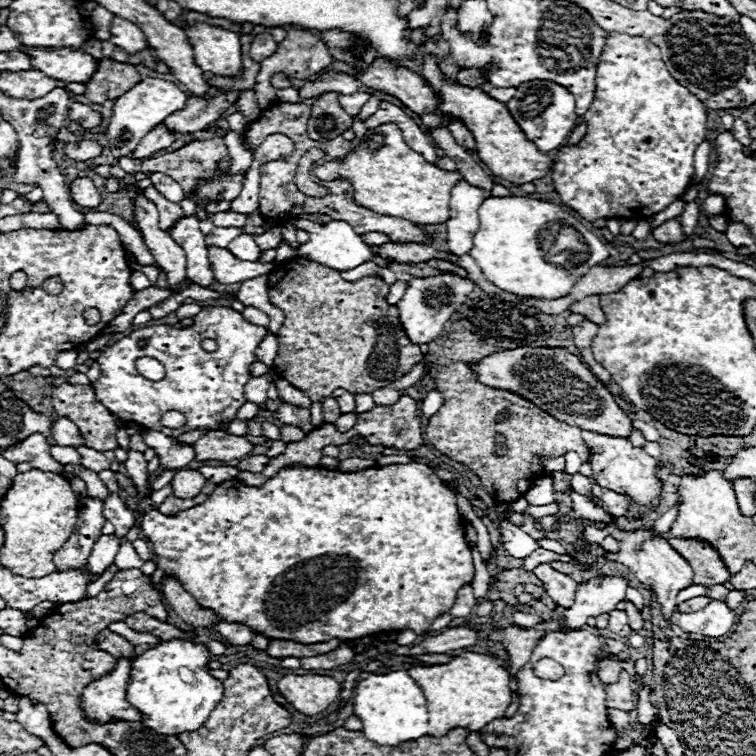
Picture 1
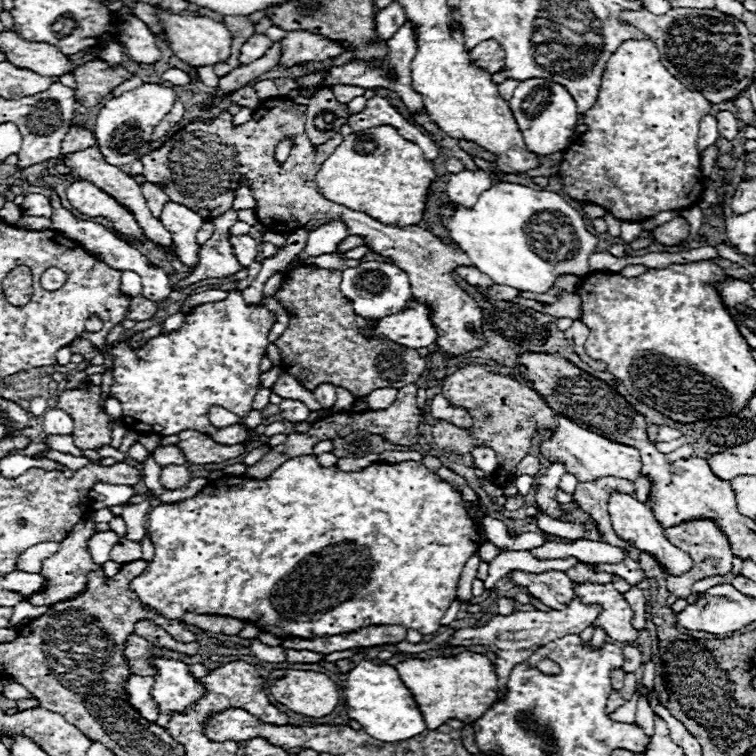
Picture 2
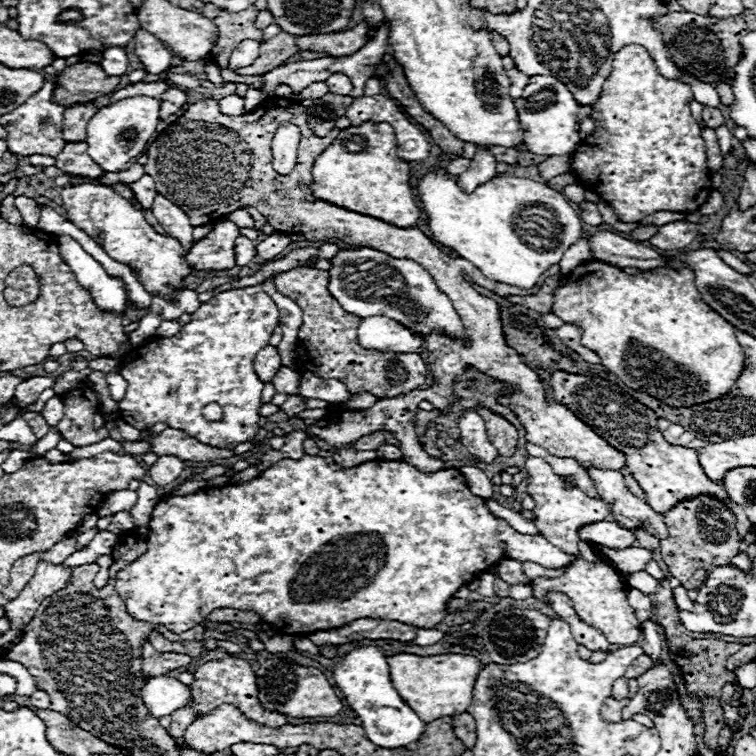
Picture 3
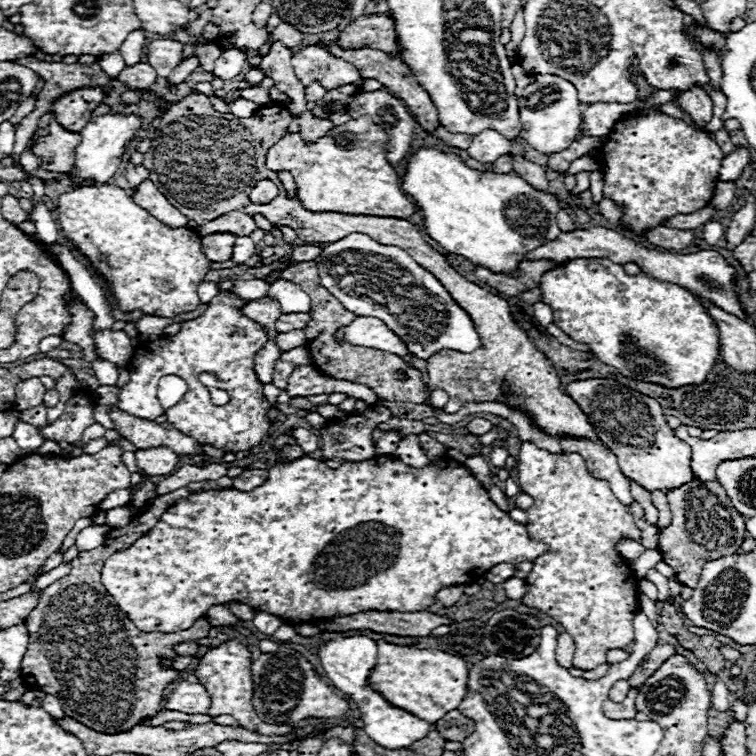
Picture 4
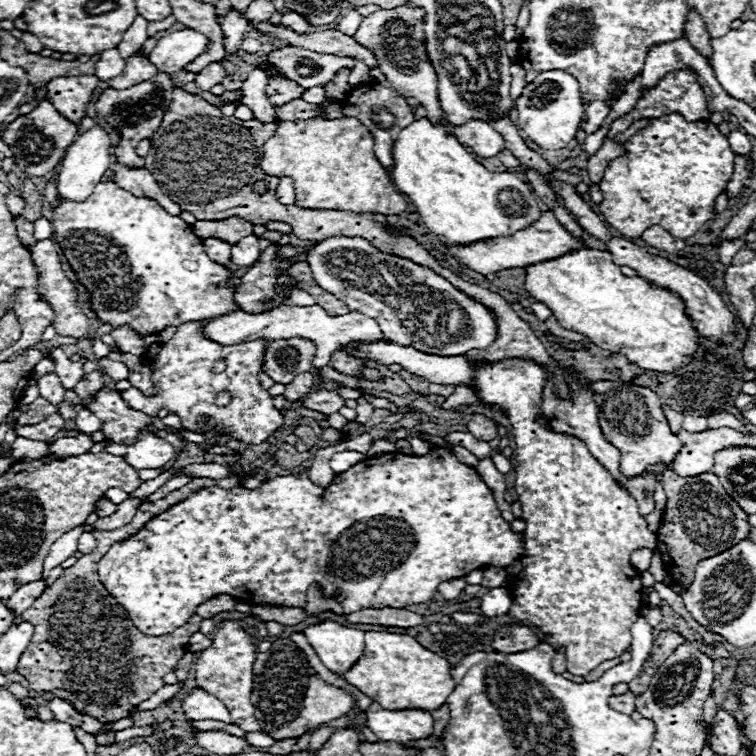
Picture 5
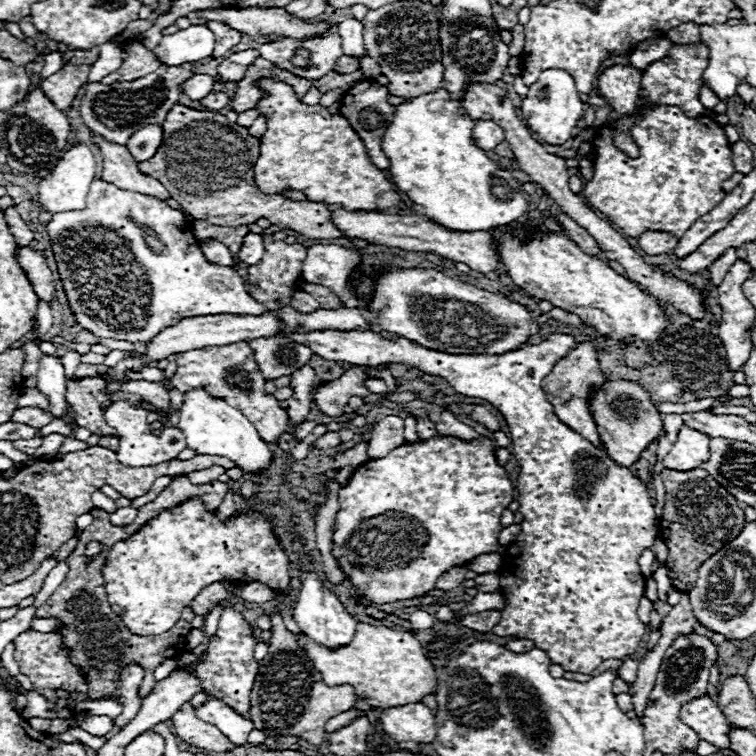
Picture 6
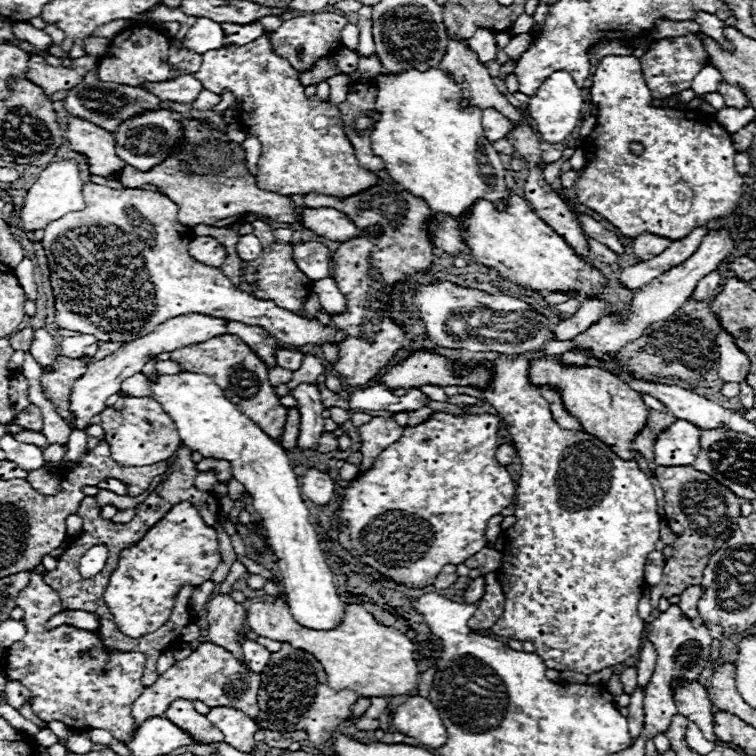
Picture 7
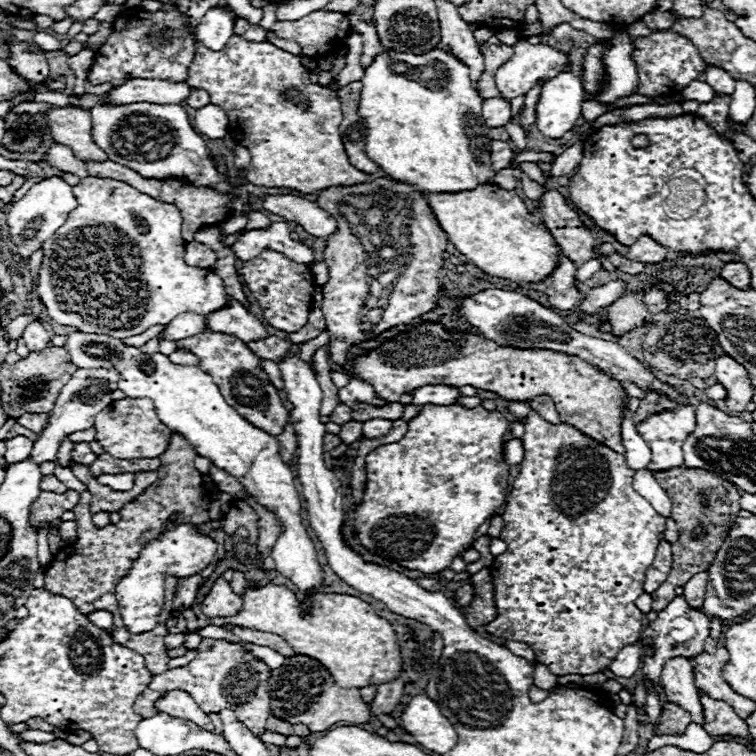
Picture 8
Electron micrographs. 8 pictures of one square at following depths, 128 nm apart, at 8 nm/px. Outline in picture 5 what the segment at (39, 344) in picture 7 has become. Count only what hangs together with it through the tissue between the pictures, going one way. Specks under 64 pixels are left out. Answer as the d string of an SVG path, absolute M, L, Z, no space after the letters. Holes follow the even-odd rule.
M46 374L38 380L38 390L40 390L40 396L48 402L52 402L54 406L58 406L60 402L64 402L64 388L58 380L56 374Z

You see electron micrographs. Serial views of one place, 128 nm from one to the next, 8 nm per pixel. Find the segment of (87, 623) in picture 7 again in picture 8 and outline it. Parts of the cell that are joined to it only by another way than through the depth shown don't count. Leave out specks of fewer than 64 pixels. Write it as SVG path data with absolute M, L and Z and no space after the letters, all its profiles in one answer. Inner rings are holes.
M96 610L96 612L90 612L88 614L88 620L98 626L98 628L104 628L104 630L110 630L112 628L112 614L106 612L106 610Z

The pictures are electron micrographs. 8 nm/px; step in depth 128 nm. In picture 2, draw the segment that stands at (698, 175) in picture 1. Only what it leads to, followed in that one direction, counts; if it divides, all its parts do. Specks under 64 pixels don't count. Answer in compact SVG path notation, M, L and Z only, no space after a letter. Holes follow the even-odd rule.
M704 116L704 120L700 122L700 138L698 138L698 152L704 152L708 146L716 144L716 140L720 138L718 134L718 124L714 116Z

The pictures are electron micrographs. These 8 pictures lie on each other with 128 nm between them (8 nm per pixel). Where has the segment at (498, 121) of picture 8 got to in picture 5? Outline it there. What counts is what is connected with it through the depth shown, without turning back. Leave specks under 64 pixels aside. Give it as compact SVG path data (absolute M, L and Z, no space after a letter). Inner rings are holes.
M470 122L452 128L452 134L480 158L490 158L504 150L504 138L486 122Z

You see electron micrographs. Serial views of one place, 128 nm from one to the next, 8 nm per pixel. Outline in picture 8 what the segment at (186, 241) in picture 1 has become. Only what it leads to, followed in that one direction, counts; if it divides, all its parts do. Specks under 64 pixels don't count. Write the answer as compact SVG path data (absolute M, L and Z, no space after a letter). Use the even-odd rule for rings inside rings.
M52 108L46 114L46 124L56 142L68 146L82 162L104 162L108 154L100 150L92 138L92 116L80 108Z

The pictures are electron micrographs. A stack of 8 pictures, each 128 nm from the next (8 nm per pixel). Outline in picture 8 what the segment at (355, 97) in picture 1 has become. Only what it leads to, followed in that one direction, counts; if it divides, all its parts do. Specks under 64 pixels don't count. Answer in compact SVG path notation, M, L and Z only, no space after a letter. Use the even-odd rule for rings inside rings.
M316 10L294 22L278 20L272 30L278 38L298 42L302 56L312 58L332 52L334 46L348 36L350 20L342 12Z

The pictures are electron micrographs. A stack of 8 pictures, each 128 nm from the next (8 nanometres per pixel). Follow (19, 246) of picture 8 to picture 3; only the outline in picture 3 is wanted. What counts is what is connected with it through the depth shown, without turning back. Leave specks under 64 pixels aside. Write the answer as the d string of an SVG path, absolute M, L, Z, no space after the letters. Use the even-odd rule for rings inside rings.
M150 96L124 98L114 104L100 108L88 124L88 154L90 158L108 172L120 172L132 158L138 158L146 152L150 138L156 132L160 112L160 100Z

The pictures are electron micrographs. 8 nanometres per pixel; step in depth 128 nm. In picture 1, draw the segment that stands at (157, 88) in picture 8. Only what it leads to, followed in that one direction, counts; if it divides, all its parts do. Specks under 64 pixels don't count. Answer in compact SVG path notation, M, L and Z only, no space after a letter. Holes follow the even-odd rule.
M264 32L264 34L254 36L254 42L250 44L250 52L248 52L248 56L250 56L254 62L262 62L264 58L272 56L276 50L278 50L278 44L274 42L272 34Z

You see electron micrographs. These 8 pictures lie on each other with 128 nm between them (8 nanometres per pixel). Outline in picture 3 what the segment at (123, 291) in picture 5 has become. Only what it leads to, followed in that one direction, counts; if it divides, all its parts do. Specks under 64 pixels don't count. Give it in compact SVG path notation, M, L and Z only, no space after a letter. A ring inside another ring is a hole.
M92 182L74 184L62 190L62 202L72 224L94 238L104 238L102 248L110 258L126 262L128 266L138 270L138 280L146 288L146 292L168 296L170 288L166 288L166 284L182 288L182 278L192 274L192 266L186 264L186 252L182 250L180 242L176 242L172 236L162 236L154 232L144 214L112 188Z

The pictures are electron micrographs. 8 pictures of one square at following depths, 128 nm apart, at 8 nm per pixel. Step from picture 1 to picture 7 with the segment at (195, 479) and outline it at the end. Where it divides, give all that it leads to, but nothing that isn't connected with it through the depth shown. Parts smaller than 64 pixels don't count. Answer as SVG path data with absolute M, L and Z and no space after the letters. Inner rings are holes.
M122 396L118 402L102 410L100 426L106 430L106 442L110 444L112 458L120 466L150 466L168 460L180 446L180 434L170 416L152 398Z

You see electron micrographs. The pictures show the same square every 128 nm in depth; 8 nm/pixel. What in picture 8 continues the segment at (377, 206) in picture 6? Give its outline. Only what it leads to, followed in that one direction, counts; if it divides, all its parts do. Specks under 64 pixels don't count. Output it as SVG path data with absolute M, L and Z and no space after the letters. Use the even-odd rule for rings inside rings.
M234 34L218 52L198 46L186 82L194 88L208 90L212 104L218 104L226 110L230 118L228 132L232 138L236 138L236 142L246 146L252 156L252 164L246 168L246 180L250 184L266 188L292 188L302 194L312 194L330 186L354 186L368 182L368 174L350 164L340 140L338 126L342 122L342 110L336 92L328 86L318 86L308 80L310 72L300 64L298 56L276 48L266 40L248 42Z

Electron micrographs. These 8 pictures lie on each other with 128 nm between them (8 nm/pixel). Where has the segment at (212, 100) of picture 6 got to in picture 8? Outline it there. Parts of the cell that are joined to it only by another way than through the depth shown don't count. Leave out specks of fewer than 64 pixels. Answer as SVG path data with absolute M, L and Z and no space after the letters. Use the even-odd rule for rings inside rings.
M194 88L192 94L190 94L190 98L186 100L186 104L192 106L192 108L202 108L202 106L210 104L210 94L208 94L206 90L198 90L198 88Z

